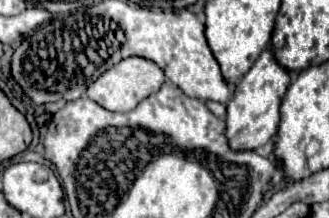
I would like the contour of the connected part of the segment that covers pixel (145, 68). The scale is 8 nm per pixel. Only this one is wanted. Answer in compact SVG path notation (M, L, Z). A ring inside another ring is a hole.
M127 57L117 65L113 65L111 69L107 69L97 81L93 81L87 89L87 97L99 103L107 111L131 111L137 107L137 103L159 91L163 83L165 83L165 75L155 63L141 57Z

